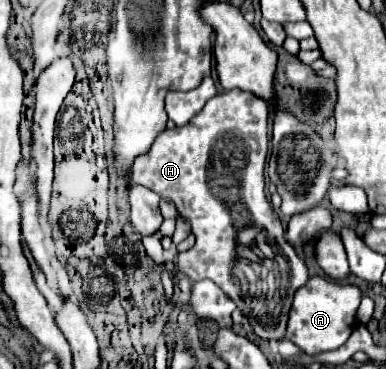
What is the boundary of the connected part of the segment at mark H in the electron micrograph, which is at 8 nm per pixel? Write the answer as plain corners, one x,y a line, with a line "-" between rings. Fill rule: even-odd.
226,91
212,97
204,109
184,127
164,129
148,153
138,155
132,165
132,181
140,183
162,199
170,199
178,213
190,221
196,245
178,253
178,269
190,281
212,279
246,313
260,339
284,339
292,297
308,281
308,269
284,237
282,223
264,191
264,165
268,151
266,123
268,105
246,91
-
254,225
266,231
284,253
290,273
280,283
266,283
262,291
238,289
232,269
238,247
238,227

